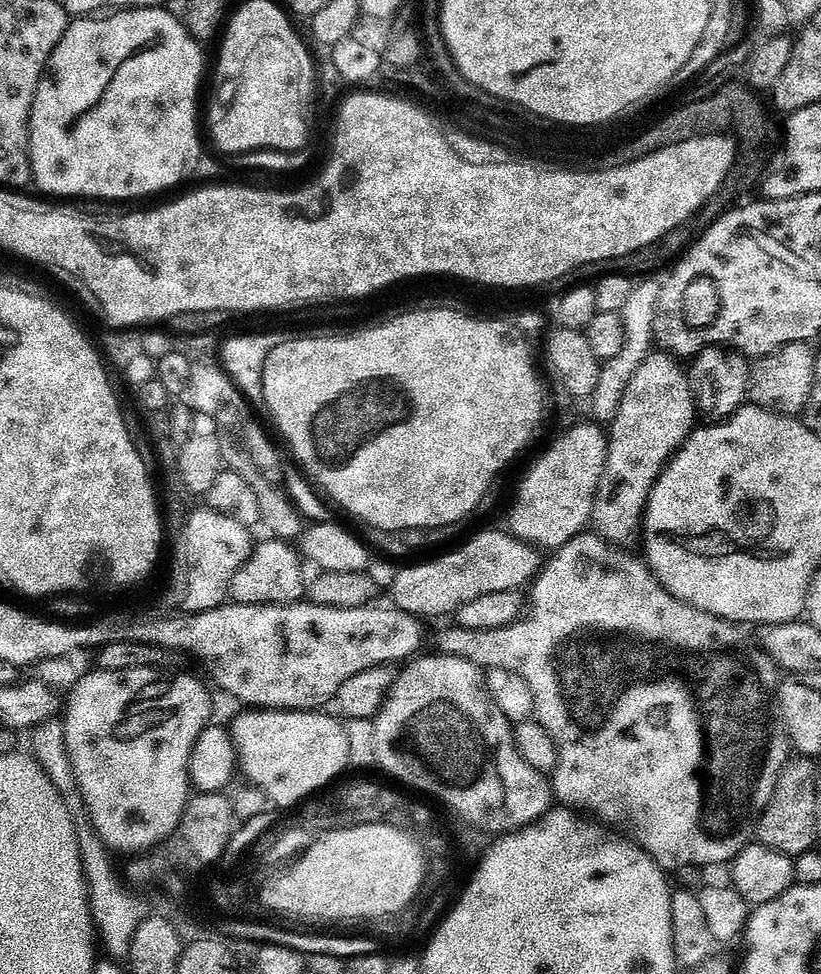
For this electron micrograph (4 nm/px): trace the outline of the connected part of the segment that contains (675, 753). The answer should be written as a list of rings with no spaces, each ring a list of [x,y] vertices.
[[[585,530],[579,536],[575,536],[570,542],[566,542],[562,547],[555,549],[552,561],[545,563],[541,567],[537,577],[530,585],[530,591],[526,596],[526,607],[519,619],[514,620],[511,624],[504,627],[494,628],[492,631],[456,631],[450,633],[445,638],[444,644],[449,653],[466,658],[470,662],[474,662],[481,670],[491,670],[493,668],[501,668],[502,670],[510,670],[514,674],[518,674],[530,686],[530,694],[534,694],[534,717],[535,723],[541,724],[546,730],[546,734],[550,734],[550,738],[556,744],[556,770],[551,773],[550,783],[555,796],[565,808],[571,808],[580,814],[587,814],[589,817],[595,818],[601,825],[607,826],[609,829],[615,830],[617,833],[623,834],[637,848],[641,848],[644,853],[658,867],[663,868],[665,873],[676,874],[682,868],[702,868],[707,869],[708,864],[724,864],[736,859],[736,856],[742,849],[750,843],[753,843],[756,836],[757,818],[764,815],[764,811],[768,809],[768,804],[776,796],[776,789],[780,787],[780,776],[784,773],[784,767],[790,763],[790,757],[793,755],[794,749],[792,741],[788,739],[788,730],[784,727],[783,719],[778,715],[778,685],[781,683],[782,676],[778,671],[778,665],[759,643],[747,640],[743,636],[741,629],[735,624],[731,624],[728,620],[720,620],[717,616],[706,614],[702,610],[698,610],[694,606],[690,606],[686,602],[682,602],[678,598],[674,598],[660,585],[656,579],[652,569],[648,567],[643,559],[635,560],[628,552],[619,552],[616,548],[611,548],[606,541],[600,536],[595,536],[592,530]]]

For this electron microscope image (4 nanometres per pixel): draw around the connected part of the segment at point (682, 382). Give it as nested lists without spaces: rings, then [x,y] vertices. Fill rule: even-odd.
[[[659,350],[649,352],[642,366],[634,370],[634,378],[630,378],[626,394],[622,394],[620,409],[611,417],[608,461],[594,502],[593,525],[639,525],[652,487],[697,427],[698,413],[685,365],[680,365],[681,361],[673,356]]]

